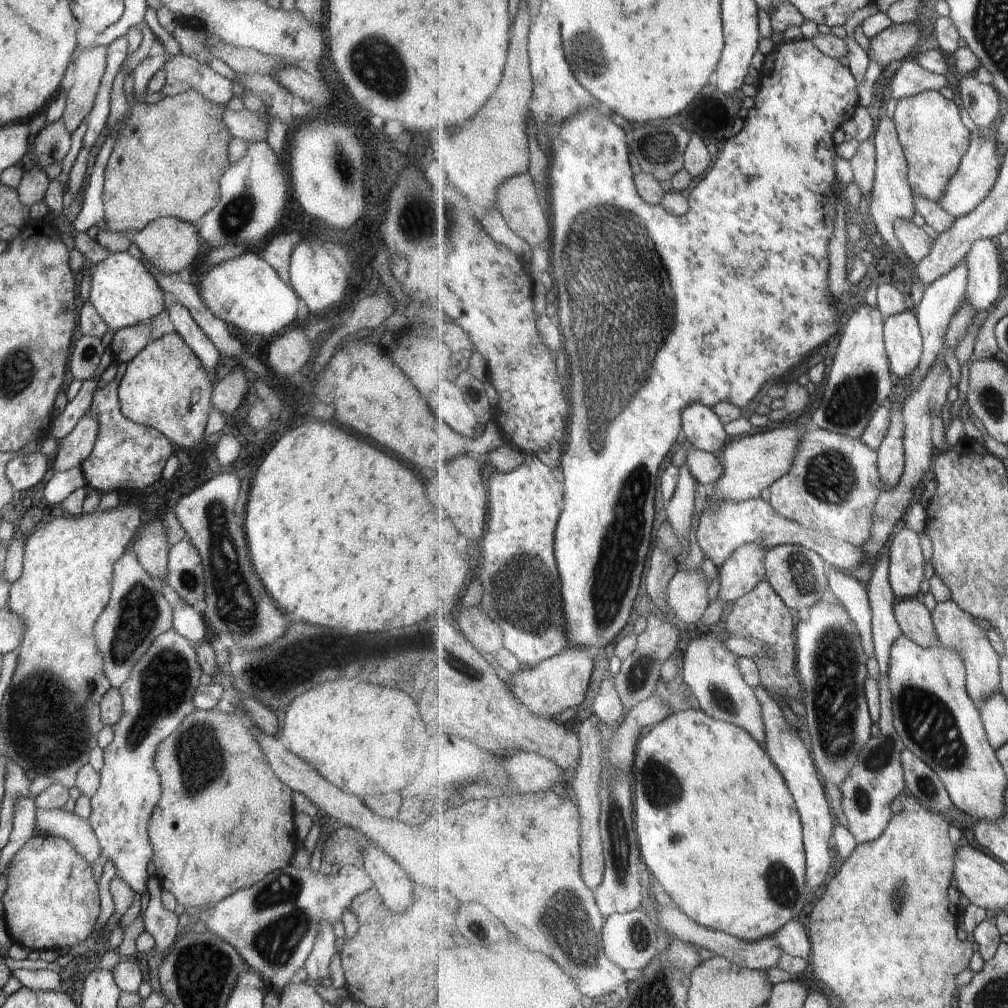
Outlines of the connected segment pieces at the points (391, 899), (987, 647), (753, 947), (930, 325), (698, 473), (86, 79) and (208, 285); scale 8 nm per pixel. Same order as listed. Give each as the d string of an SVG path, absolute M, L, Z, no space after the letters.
M370 843L362 850L363 863L361 866L371 877L373 886L377 889L384 905L394 913L400 913L409 906L411 902L411 882L412 880L405 874L405 871L386 852L373 843Z
M955 601L937 603L932 611L932 617L941 646L955 649L964 660L968 672L966 678L968 693L976 707L980 709L984 701L1000 688L1002 681L1000 671L1001 656L993 648L992 642L989 642L985 631L975 624L974 616L964 611Z
M663 908L663 910L659 910L658 920L661 920L661 924L671 932L670 937L675 936L695 947L709 949L711 952L714 952L714 954L753 970L768 971L769 969L775 968L781 955L784 953L784 950L772 936L762 938L758 941L741 940L732 934L704 927L695 919L689 918L689 916L681 912L681 910L677 910L677 908Z
M968 256L966 260L955 267L951 273L942 276L933 284L925 286L922 300L916 309L916 317L920 322L920 329L924 338L924 353L922 354L920 365L915 373L910 376L909 386L905 388L908 399L911 392L915 390L915 384L921 382L921 378L925 377L930 368L936 363L940 357L943 344L946 344L946 332L948 331L953 315L959 310L959 307L967 300L968 296Z
M693 448L687 453L685 464L689 467L693 478L705 487L713 486L724 477L724 464L717 456Z
M94 45L84 49L74 62L73 83L66 92L64 111L59 118L70 134L91 110L105 68L106 46Z
M243 252L221 261L204 274L200 283L200 299L225 324L249 334L268 337L279 334L296 317L298 296L284 283L275 269L257 254Z

